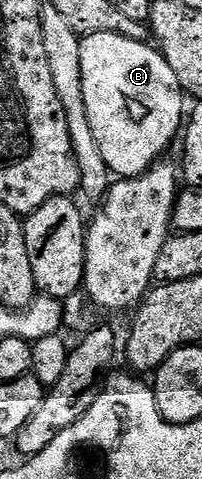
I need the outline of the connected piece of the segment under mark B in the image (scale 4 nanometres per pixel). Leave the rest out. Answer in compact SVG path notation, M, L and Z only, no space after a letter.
M90 34L81 39L80 45L82 46L82 94L86 98L86 114L90 114L90 130L94 130L94 142L98 142L98 150L102 150L102 158L106 158L106 166L113 177L140 176L167 153L164 151L171 146L172 139L175 136L177 139L181 135L182 125L186 120L186 104L184 108L186 93L181 88L178 78L174 78L174 70L170 70L164 55L151 43L142 40L131 40L118 34Z

